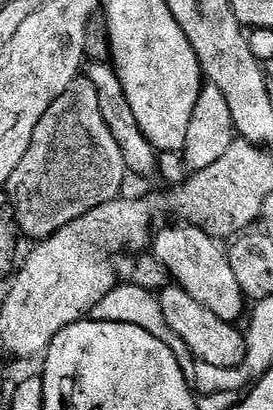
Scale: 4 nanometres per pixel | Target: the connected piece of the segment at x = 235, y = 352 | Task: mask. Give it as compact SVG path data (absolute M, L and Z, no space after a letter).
M173 284L165 286L158 297L166 323L181 336L195 361L213 364L216 368L237 368L242 364L247 355L247 340L236 323L221 320L221 316L209 312L209 308L198 304L197 300Z

